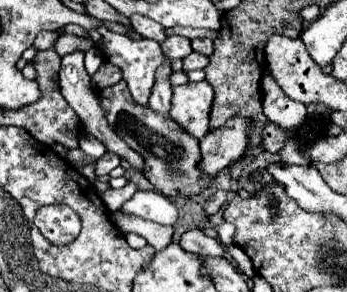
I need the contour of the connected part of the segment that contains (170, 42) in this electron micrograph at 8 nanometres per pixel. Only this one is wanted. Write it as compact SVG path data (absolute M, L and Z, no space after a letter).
M167 37L161 43L163 55L169 61L177 61L177 59L185 59L193 49L191 49L191 41L187 37Z

